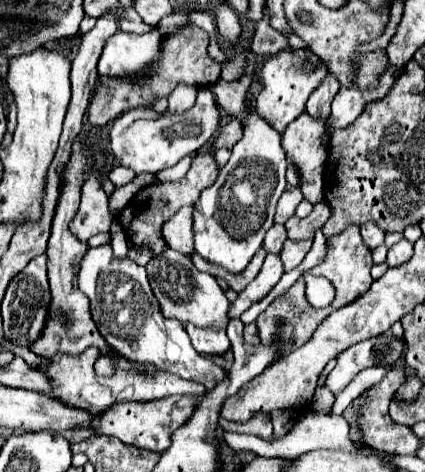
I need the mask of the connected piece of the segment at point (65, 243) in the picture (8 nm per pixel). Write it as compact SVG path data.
M77 136L73 140L73 150L71 150L71 158L63 170L63 182L59 188L59 202L55 208L55 216L53 216L51 235L48 240L46 255L49 256L49 284L51 284L51 306L49 306L49 324L45 328L45 336L41 336L41 340L37 340L37 344L31 344L31 350L35 354L41 356L53 356L55 352L63 352L63 354L71 354L71 356L79 356L83 354L87 348L97 348L101 354L95 362L95 372L99 376L109 376L115 372L115 360L113 360L113 348L105 342L105 338L99 334L91 312L89 312L89 298L77 288L77 282L73 282L77 278L79 266L83 256L87 254L87 242L79 240L71 230L69 224L75 218L77 210L79 210L79 198L81 198L81 186L85 180L85 172L87 172L87 160L85 160L85 150L81 146L81 138Z

